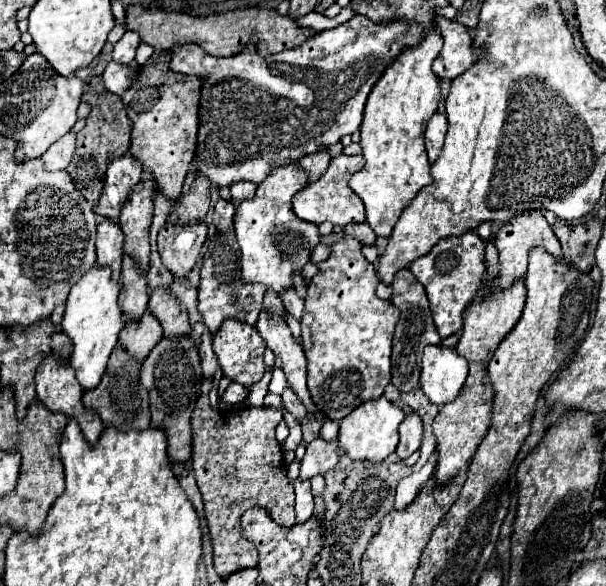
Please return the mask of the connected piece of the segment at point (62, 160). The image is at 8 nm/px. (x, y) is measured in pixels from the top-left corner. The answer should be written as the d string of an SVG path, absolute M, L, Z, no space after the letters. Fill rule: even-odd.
M69 131L67 135L63 135L59 141L55 141L41 157L41 161L45 163L47 171L57 171L57 169L67 169L71 159L73 159L73 147L75 145L75 133Z

